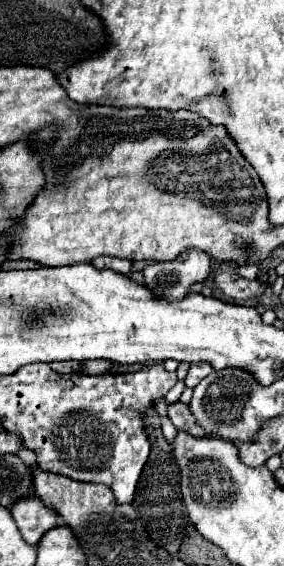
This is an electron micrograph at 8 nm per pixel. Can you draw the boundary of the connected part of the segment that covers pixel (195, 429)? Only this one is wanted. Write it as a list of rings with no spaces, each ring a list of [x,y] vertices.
[[[185,403],[169,405],[169,419],[179,431],[187,431],[189,435],[193,435],[197,439],[199,437],[215,437],[215,435],[207,435],[207,431],[195,421],[195,417],[191,417],[189,405],[185,405]]]

